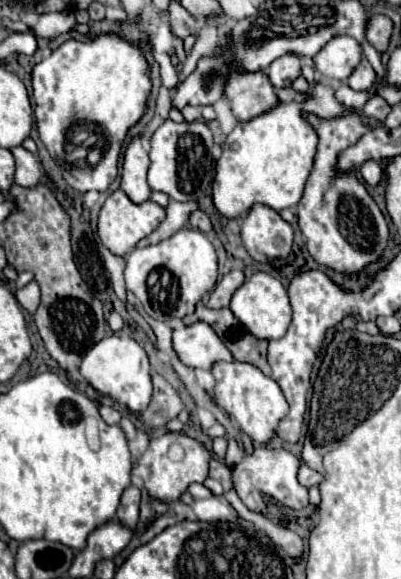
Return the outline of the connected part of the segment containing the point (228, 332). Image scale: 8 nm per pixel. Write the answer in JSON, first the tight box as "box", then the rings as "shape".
{"box":[185,304,271,376],"shape":[[[197,304],[195,314],[191,320],[185,320],[187,324],[191,322],[207,322],[217,336],[225,342],[225,346],[233,352],[235,360],[247,362],[257,366],[263,374],[271,376],[271,368],[267,364],[267,340],[257,340],[253,338],[235,318],[229,308],[219,308],[211,310],[205,304]]]}

